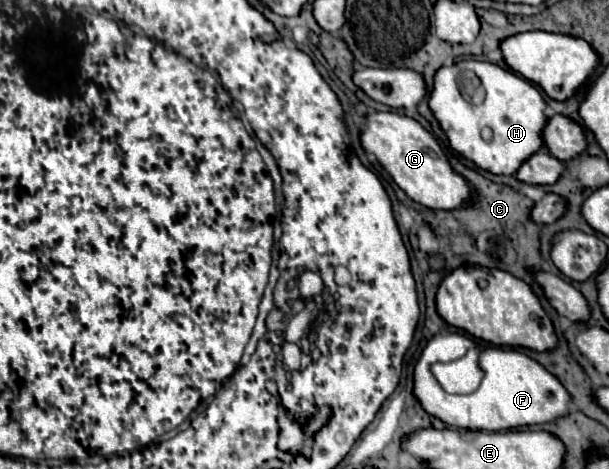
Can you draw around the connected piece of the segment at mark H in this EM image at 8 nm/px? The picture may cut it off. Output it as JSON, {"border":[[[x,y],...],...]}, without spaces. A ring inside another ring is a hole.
{"border":[[[461,61],[451,67],[441,67],[435,75],[429,107],[439,119],[441,129],[447,133],[451,147],[481,169],[487,169],[495,175],[515,175],[531,155],[545,147],[545,141],[541,139],[541,131],[549,121],[545,115],[545,99],[531,81],[499,65],[483,61]],[[469,77],[479,81],[481,89],[485,91],[479,103],[465,91]],[[483,127],[493,129],[491,143],[481,139]]]}

